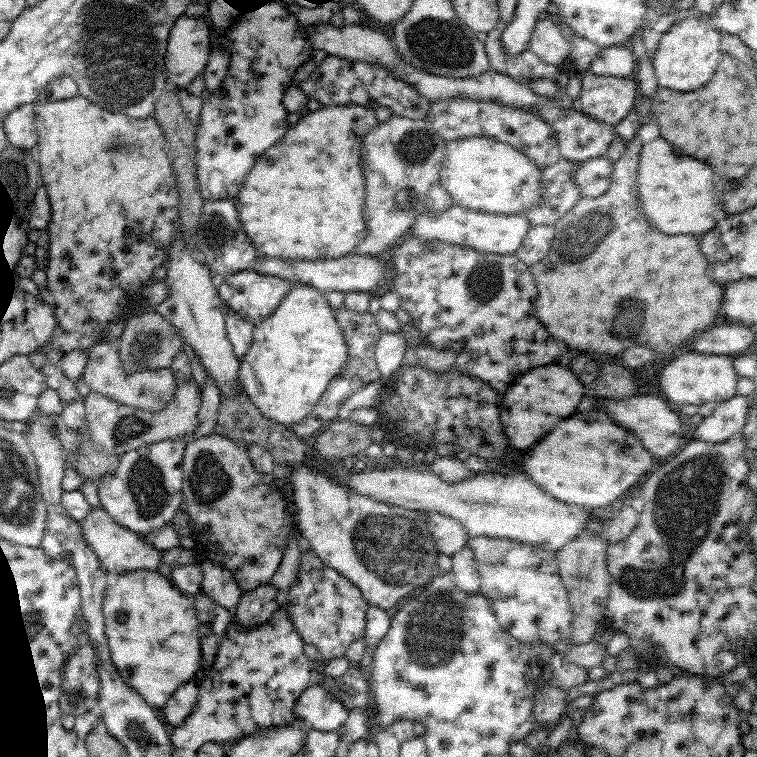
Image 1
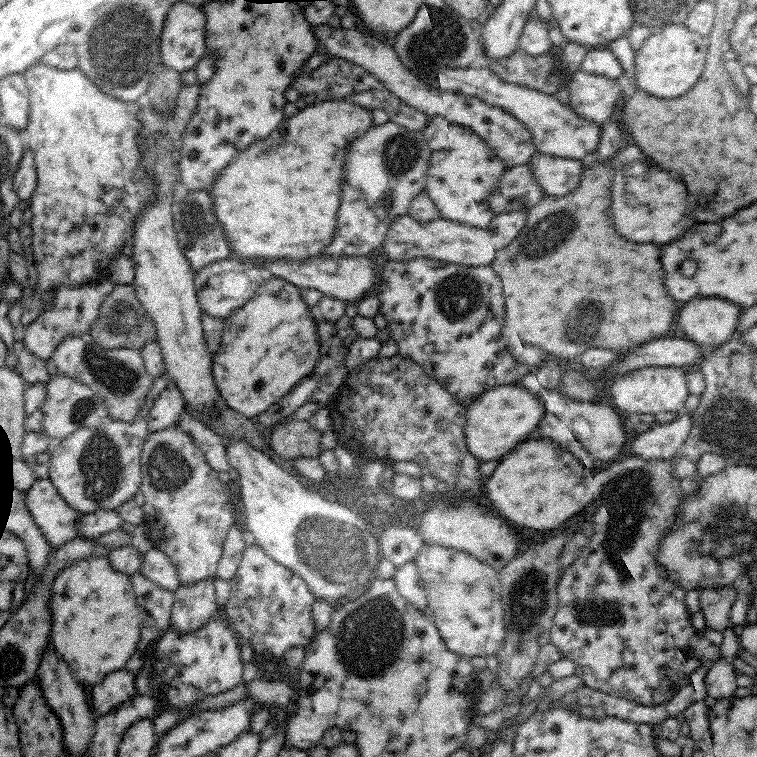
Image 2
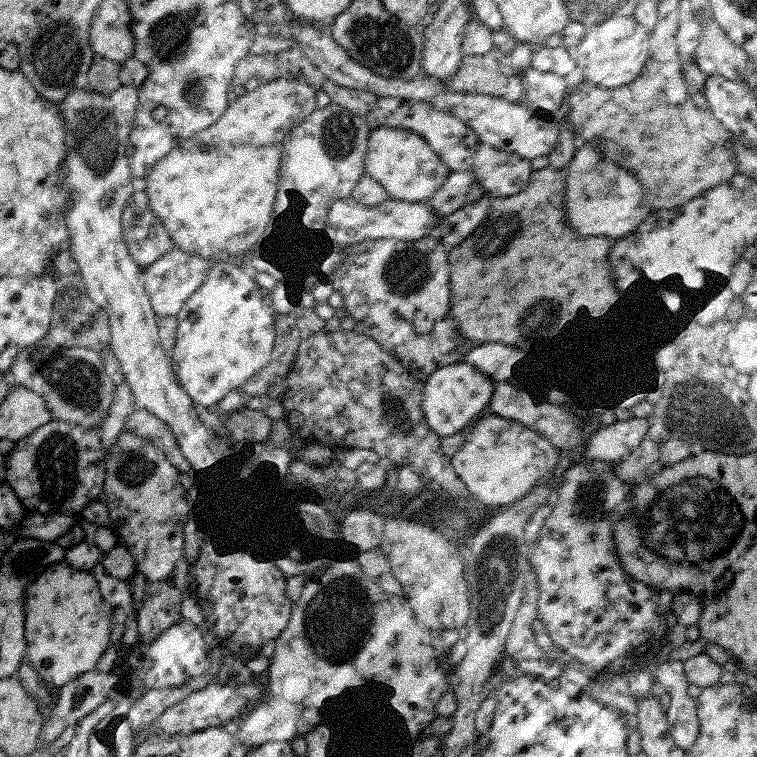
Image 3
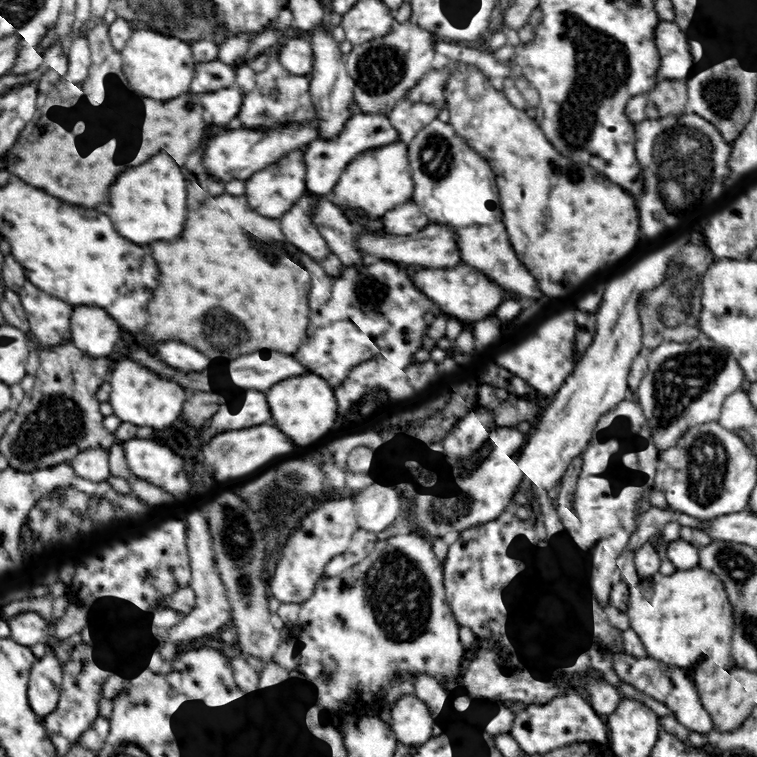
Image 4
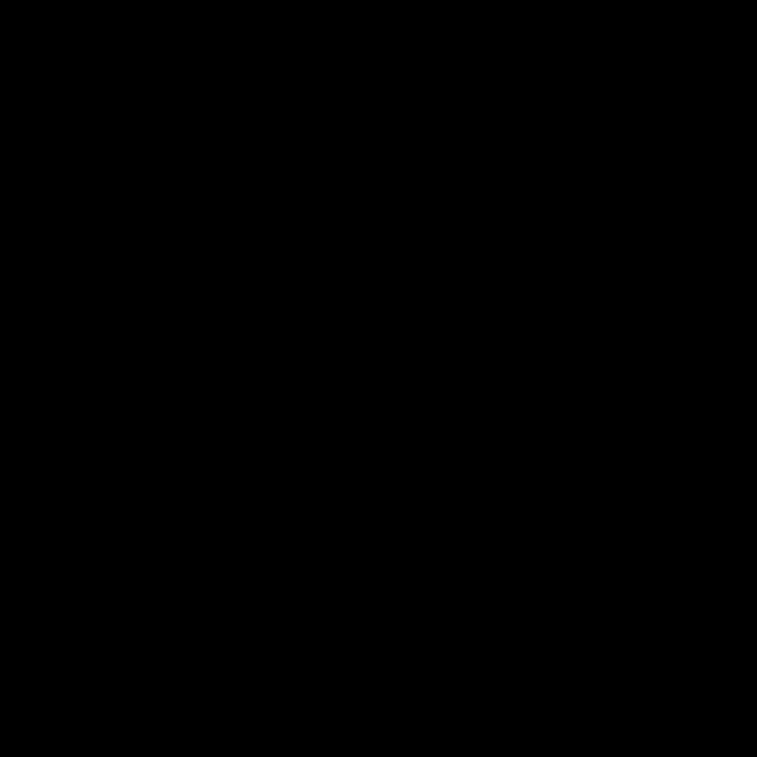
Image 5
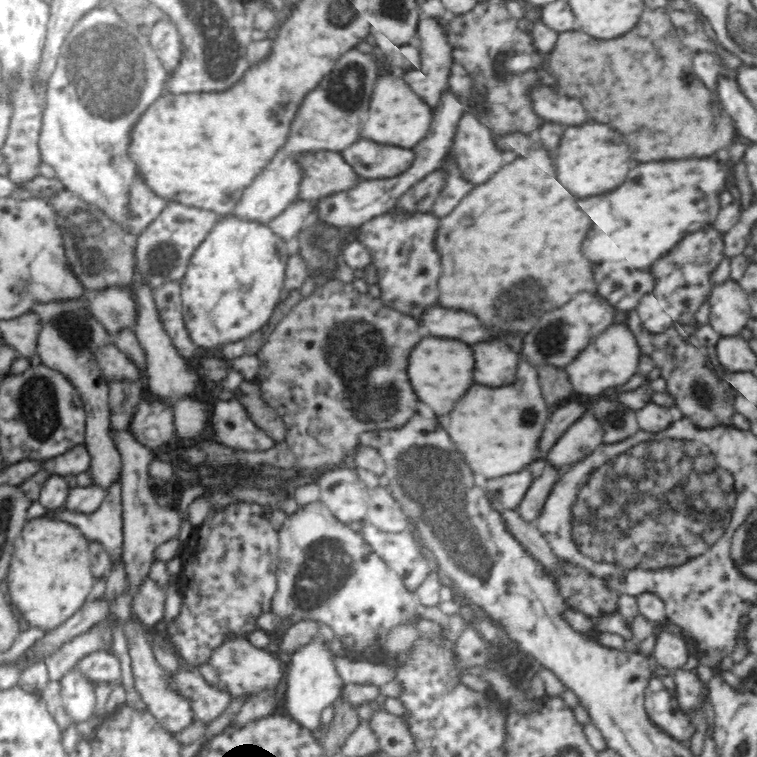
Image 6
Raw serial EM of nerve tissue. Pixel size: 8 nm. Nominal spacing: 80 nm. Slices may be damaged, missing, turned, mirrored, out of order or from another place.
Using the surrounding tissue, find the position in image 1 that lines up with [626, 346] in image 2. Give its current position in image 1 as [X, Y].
[669, 340]

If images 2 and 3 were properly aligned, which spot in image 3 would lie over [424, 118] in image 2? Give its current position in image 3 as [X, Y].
[362, 99]

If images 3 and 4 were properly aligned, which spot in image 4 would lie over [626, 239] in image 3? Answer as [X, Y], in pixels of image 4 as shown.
[127, 243]

